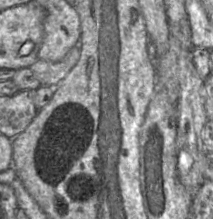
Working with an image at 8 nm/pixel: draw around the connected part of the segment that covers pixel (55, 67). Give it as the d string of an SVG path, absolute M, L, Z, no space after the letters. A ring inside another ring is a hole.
M80 40L68 54L57 62L38 59L29 68L42 86L55 88L75 66L80 56Z

